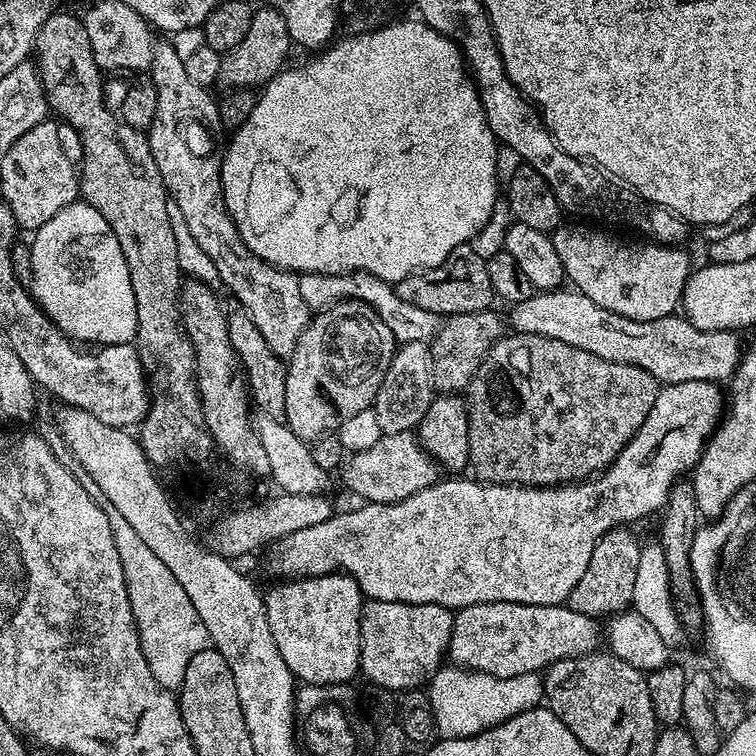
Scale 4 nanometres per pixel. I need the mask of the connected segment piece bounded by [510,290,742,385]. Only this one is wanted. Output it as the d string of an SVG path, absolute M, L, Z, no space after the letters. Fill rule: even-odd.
M540 290L530 298L526 298L526 302L518 302L511 305L512 324L510 320L510 328L513 333L519 334L534 334L542 338L554 338L558 342L566 342L566 346L578 346L578 350L586 350L590 354L594 354L598 358L606 358L615 364L629 364L630 366L638 366L642 370L646 370L653 376L661 385L677 384L678 382L694 382L695 380L711 380L713 382L724 382L731 377L736 371L736 365L740 363L742 355L742 340L740 344L740 336L734 332L711 332L710 330L698 330L698 326L694 326L691 322L684 319L683 315L673 314L666 318L654 318L653 320L631 320L622 314L614 314L614 310L602 310L602 306L598 306L594 302L590 302L590 298L586 298L586 294L575 290Z

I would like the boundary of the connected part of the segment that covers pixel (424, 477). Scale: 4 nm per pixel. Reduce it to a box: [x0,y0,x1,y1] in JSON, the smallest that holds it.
[343,432,438,504]

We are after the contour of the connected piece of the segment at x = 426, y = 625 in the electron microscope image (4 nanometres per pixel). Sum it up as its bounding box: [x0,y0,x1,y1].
[360,600,453,694]

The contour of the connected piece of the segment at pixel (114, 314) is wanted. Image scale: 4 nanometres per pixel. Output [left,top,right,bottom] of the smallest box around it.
[30,202,136,346]

